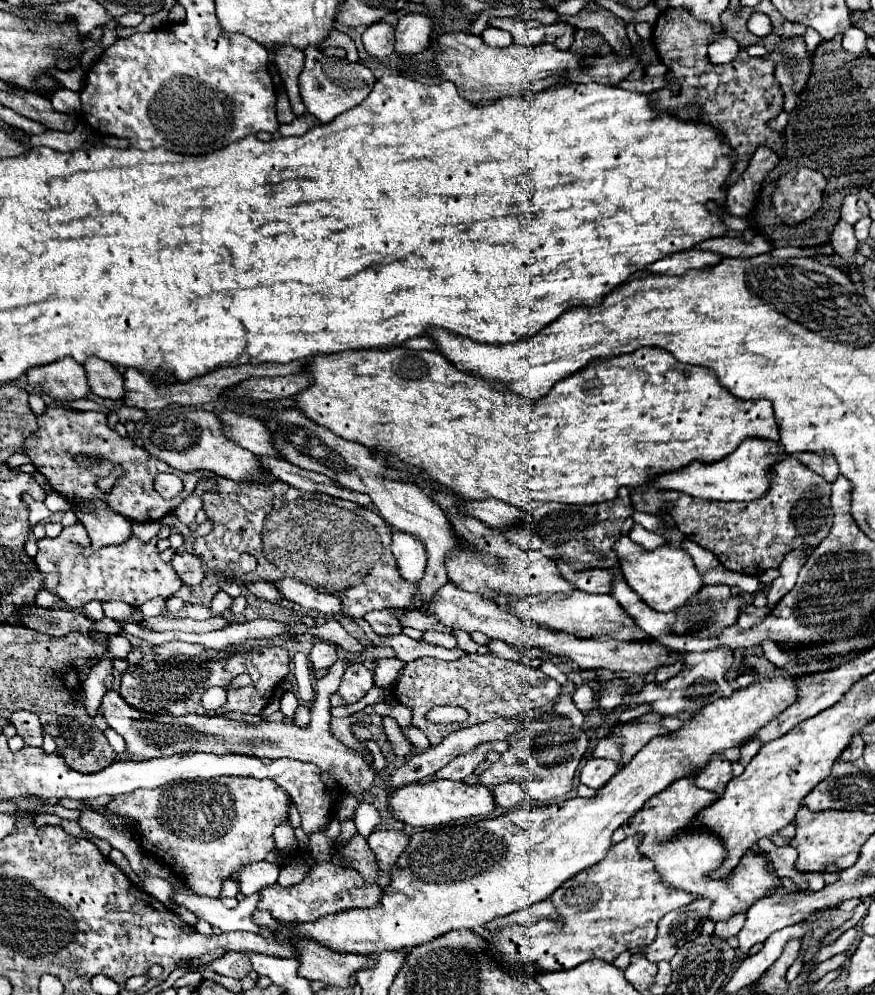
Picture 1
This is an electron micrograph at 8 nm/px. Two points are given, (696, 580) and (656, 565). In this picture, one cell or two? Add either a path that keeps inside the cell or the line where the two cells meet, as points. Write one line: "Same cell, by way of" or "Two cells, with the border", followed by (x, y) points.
Same cell, by way of (675, 582)

